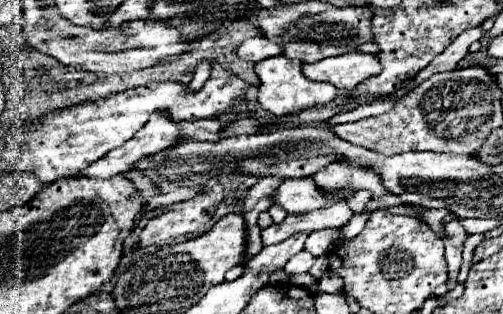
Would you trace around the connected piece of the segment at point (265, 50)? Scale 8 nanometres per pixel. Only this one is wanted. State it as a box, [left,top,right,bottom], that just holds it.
[238,36,282,62]

